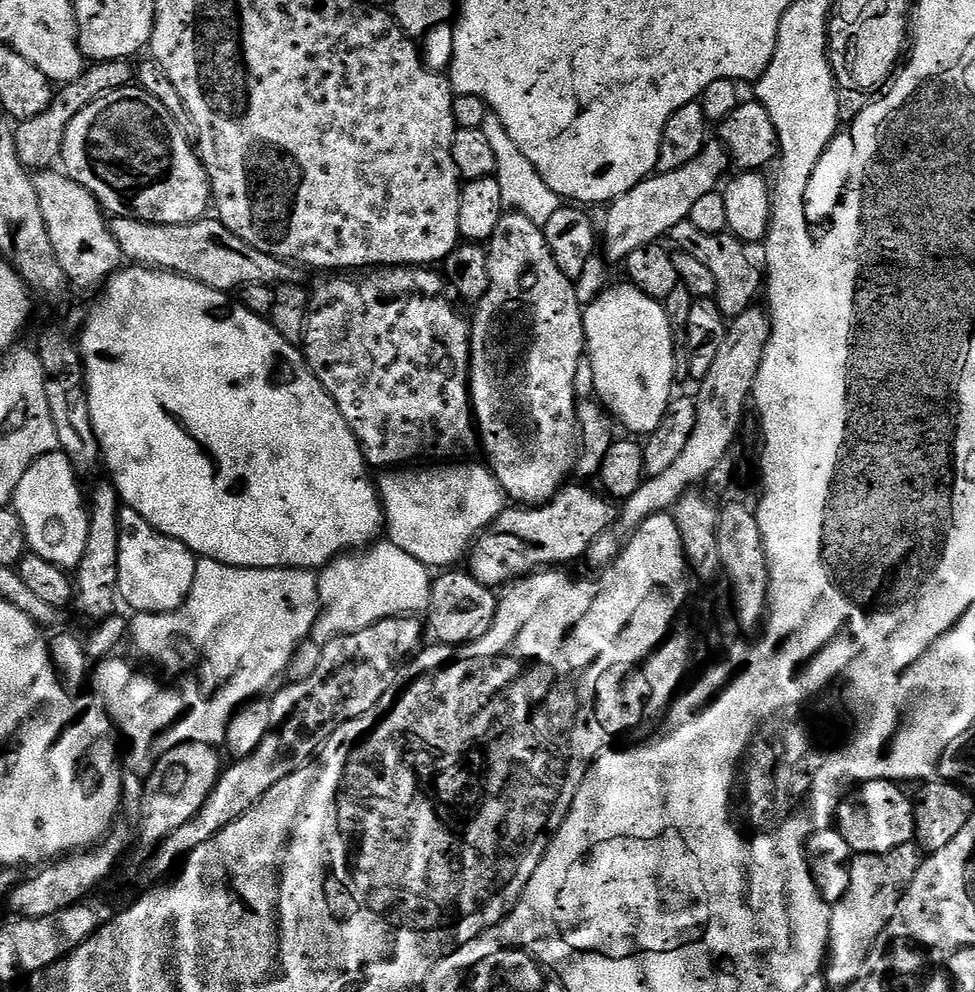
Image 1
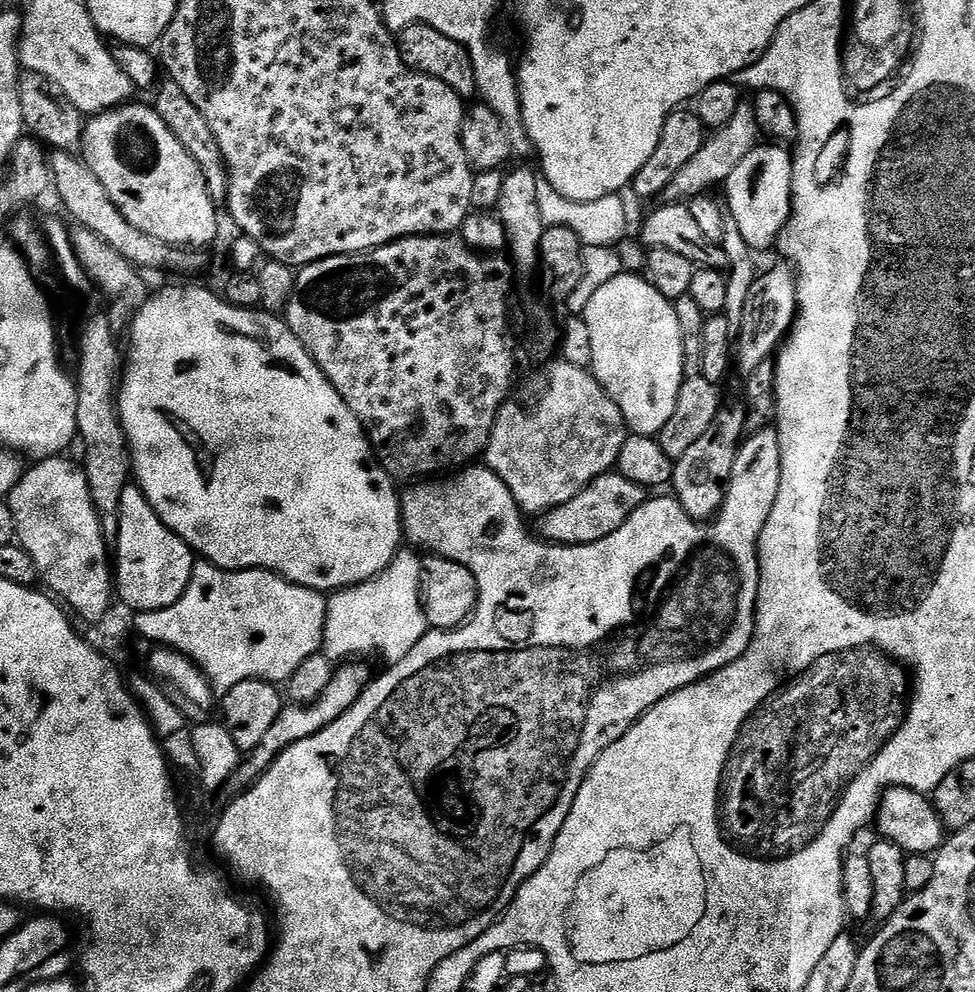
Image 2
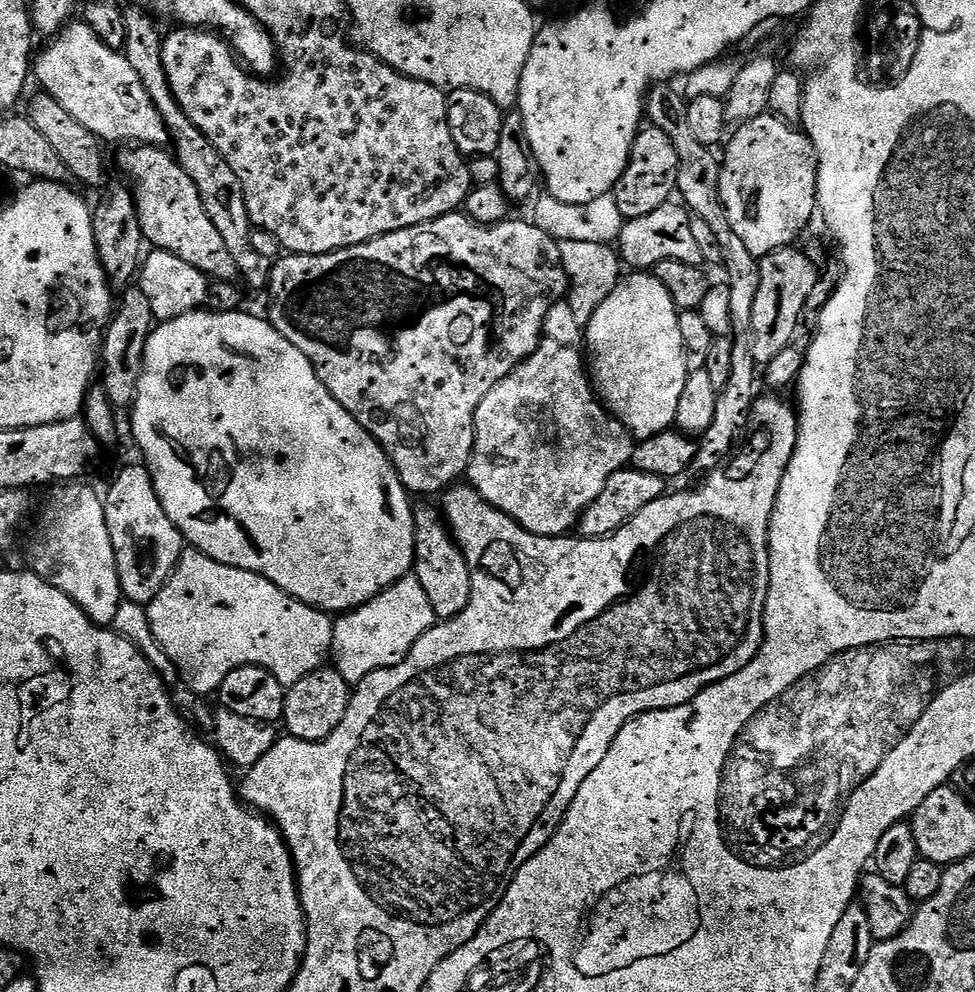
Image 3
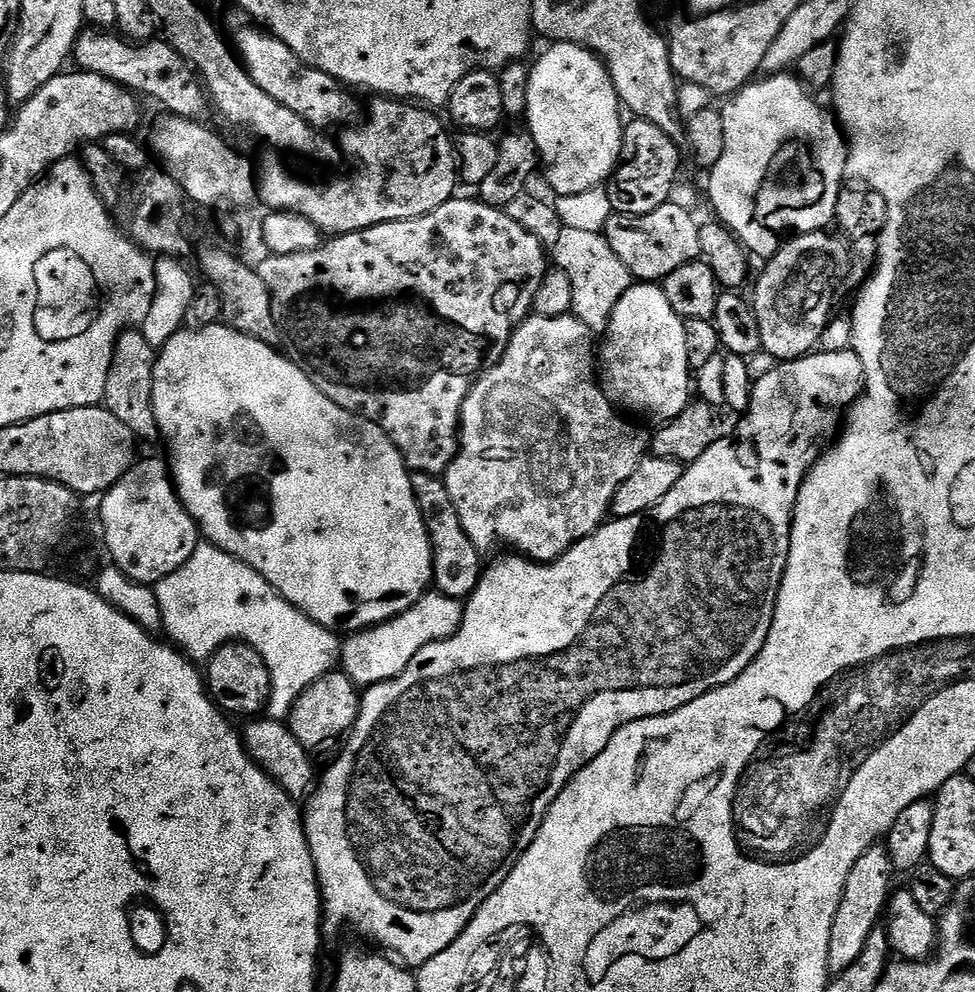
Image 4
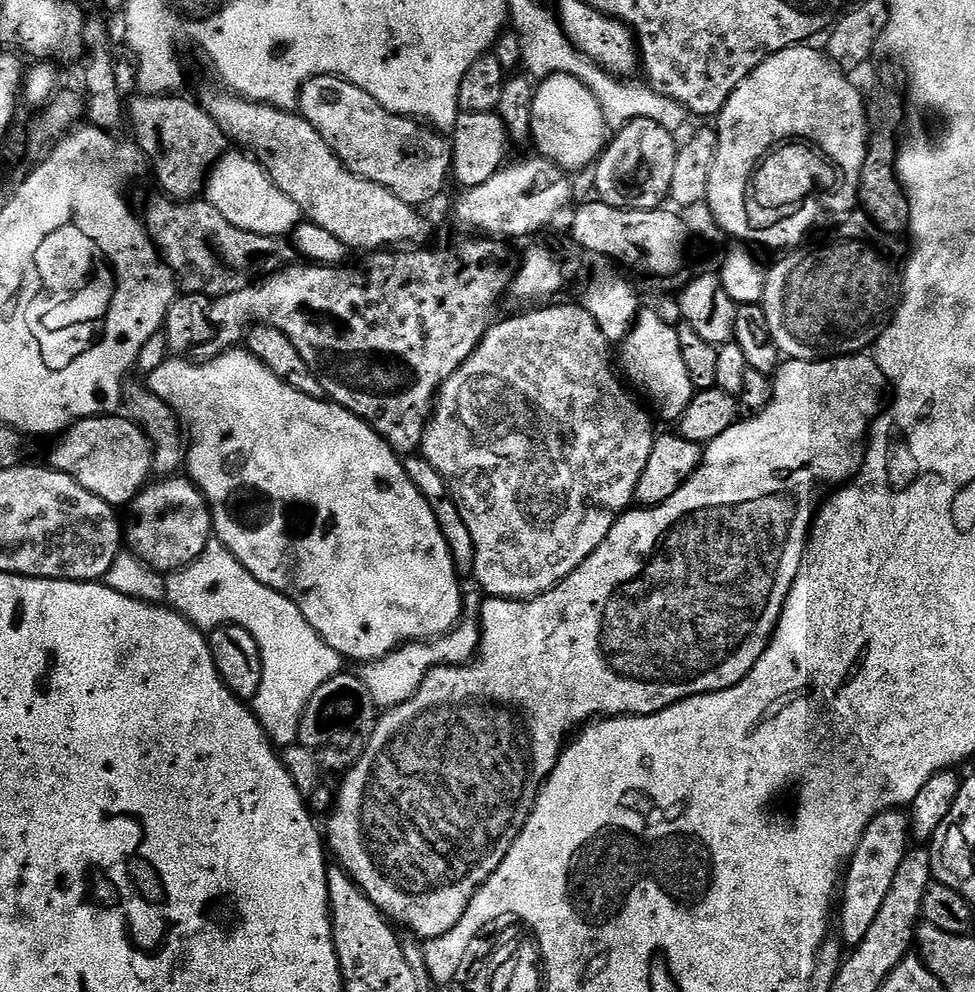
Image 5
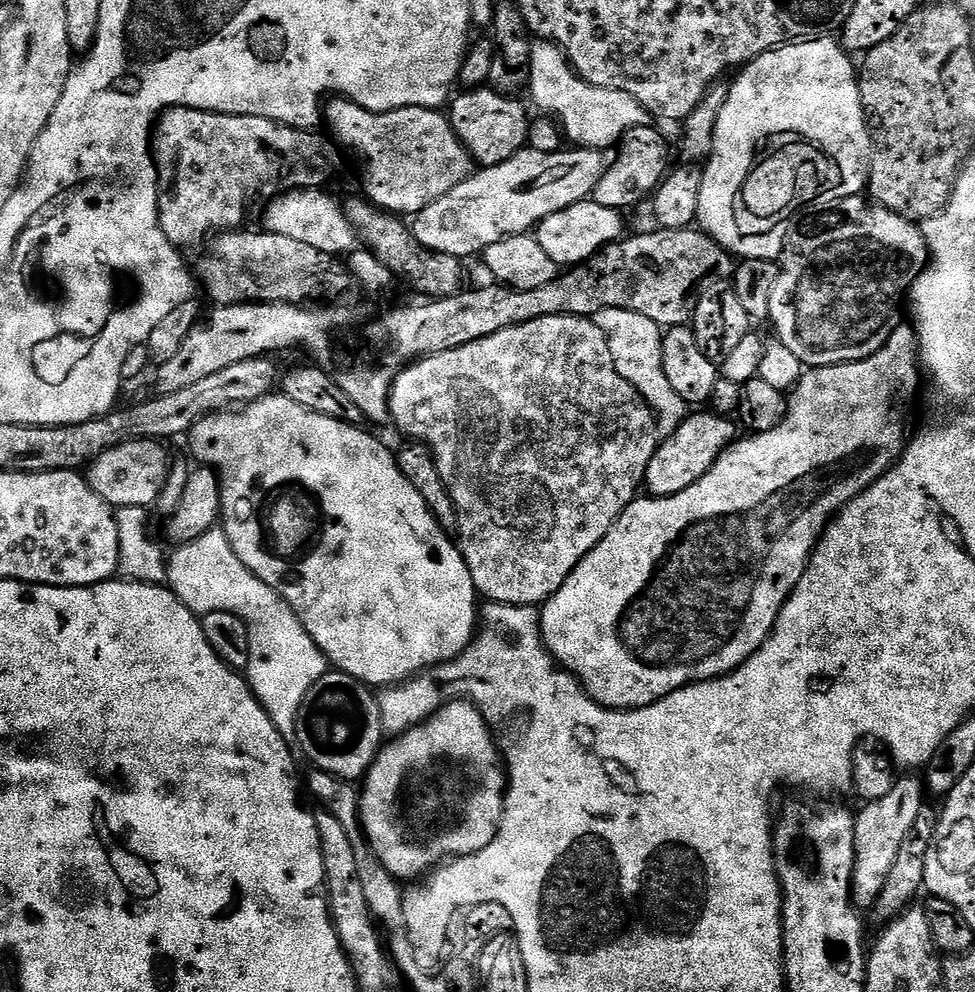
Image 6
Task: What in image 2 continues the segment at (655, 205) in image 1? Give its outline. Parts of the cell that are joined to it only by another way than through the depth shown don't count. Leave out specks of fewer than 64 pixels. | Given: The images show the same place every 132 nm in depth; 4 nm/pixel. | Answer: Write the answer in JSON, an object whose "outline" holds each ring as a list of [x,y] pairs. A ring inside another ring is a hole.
{"outline":[[[741,102],[734,118],[730,118],[730,122],[726,122],[726,126],[715,129],[705,139],[702,150],[698,150],[698,154],[694,154],[694,158],[690,158],[690,162],[686,162],[686,166],[682,166],[682,170],[678,170],[678,176],[674,178],[674,182],[670,182],[668,187],[667,199],[672,202],[687,202],[693,196],[705,195],[712,190],[715,184],[727,185],[730,174],[734,174],[734,170],[738,170],[738,162],[742,162],[742,158],[746,158],[746,154],[755,150],[761,136],[762,133],[756,121],[756,112],[751,103]]]}

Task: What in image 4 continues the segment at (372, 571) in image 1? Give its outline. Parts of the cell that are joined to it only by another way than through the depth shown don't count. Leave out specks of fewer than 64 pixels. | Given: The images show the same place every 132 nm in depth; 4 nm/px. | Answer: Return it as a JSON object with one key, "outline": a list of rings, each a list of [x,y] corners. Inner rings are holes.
{"outline":[[[435,590],[424,593],[410,610],[398,614],[385,624],[374,624],[362,632],[351,633],[343,641],[339,667],[358,686],[381,684],[398,678],[414,662],[414,654],[439,640],[448,640],[464,620],[464,604]]]}

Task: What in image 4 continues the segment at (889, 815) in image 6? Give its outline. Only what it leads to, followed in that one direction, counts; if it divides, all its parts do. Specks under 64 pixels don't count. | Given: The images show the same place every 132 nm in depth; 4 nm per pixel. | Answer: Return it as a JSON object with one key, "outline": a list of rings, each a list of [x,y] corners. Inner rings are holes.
{"outline":[[[883,843],[873,844],[866,854],[862,854],[862,858],[858,858],[858,862],[854,862],[854,870],[850,870],[842,890],[842,902],[838,902],[838,914],[834,914],[834,926],[830,926],[829,973],[835,974],[846,970],[846,966],[854,966],[858,954],[862,954],[866,938],[870,938],[872,931],[881,923],[882,913],[894,888],[892,876],[894,869]]]}

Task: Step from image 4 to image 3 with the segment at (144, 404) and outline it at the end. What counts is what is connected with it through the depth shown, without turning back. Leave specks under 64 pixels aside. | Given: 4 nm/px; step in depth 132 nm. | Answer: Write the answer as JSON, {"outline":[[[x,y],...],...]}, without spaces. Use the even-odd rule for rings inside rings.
{"outline":[[[138,286],[125,288],[118,300],[118,307],[104,334],[102,349],[102,387],[106,390],[112,407],[117,410],[131,409],[136,401],[138,384],[142,378],[144,351],[148,336],[154,327],[154,317],[150,310],[150,298]]]}

